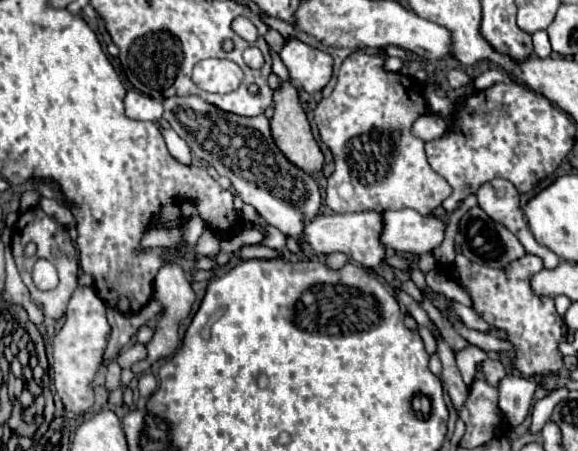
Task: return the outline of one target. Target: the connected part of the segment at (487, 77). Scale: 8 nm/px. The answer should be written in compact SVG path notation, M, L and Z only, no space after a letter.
M488 68L488 70L484 70L480 76L474 78L474 88L476 88L476 90L486 90L486 88L490 88L490 86L496 84L496 82L518 82L518 80L514 80L510 74L506 74L506 72L502 72L502 70Z

